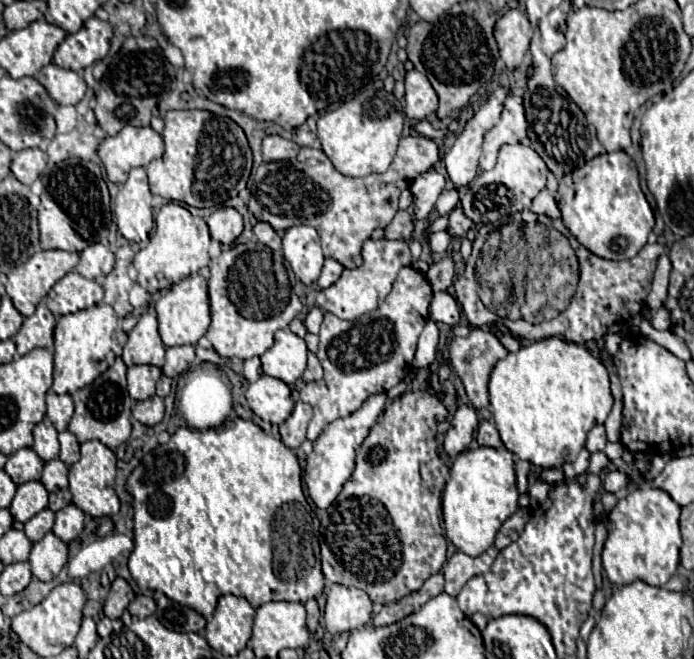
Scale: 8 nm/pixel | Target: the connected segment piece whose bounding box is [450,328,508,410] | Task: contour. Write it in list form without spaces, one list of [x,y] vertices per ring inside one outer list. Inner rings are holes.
[[[474,328],[468,336],[456,336],[454,340],[452,340],[452,344],[450,344],[450,364],[454,366],[454,370],[456,370],[456,374],[462,378],[462,382],[464,382],[464,388],[466,388],[466,394],[468,394],[468,398],[470,398],[470,402],[472,402],[472,406],[476,408],[476,410],[480,410],[480,408],[486,408],[488,404],[490,404],[490,394],[488,394],[488,382],[490,382],[490,374],[492,374],[492,370],[494,370],[494,366],[496,366],[496,362],[500,360],[500,358],[504,358],[508,352],[506,352],[506,348],[500,344],[500,340],[494,336],[494,334],[490,334],[490,332],[486,332],[486,330],[480,330],[480,328]],[[466,356],[472,356],[470,358],[470,362],[464,362],[464,358]]]

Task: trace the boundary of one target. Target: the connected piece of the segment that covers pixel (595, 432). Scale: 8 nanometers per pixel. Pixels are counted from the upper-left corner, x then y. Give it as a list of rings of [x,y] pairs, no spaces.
[[[594,426],[590,432],[588,432],[588,440],[586,440],[586,450],[590,454],[598,452],[598,450],[604,450],[606,448],[606,432],[604,432],[604,426]]]

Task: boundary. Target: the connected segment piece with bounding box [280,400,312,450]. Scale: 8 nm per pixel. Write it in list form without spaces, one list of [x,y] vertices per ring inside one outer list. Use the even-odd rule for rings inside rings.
[[[298,400],[292,412],[294,414],[290,414],[290,418],[284,422],[284,432],[280,434],[282,434],[282,442],[290,450],[296,450],[306,440],[306,428],[312,418],[312,406],[308,402]]]

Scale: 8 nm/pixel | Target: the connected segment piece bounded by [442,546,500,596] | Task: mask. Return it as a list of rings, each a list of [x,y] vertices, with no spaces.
[[[492,546],[488,548],[482,556],[478,558],[472,558],[472,556],[466,556],[464,552],[456,552],[448,564],[442,568],[442,574],[446,578],[446,592],[450,596],[458,596],[458,592],[462,590],[462,586],[474,578],[474,576],[480,576],[480,574],[486,574],[490,570],[490,566],[494,564],[496,556],[500,552]]]

